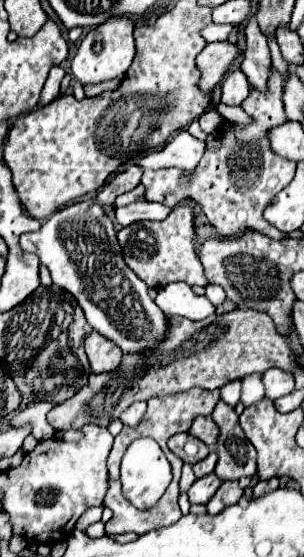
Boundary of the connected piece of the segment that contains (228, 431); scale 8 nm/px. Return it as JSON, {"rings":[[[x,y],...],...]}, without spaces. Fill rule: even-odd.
{"rings":[[[220,401],[216,411],[212,413],[212,419],[220,427],[216,443],[218,463],[214,473],[222,481],[256,475],[256,449],[240,429],[238,415],[234,413],[234,409]]]}

